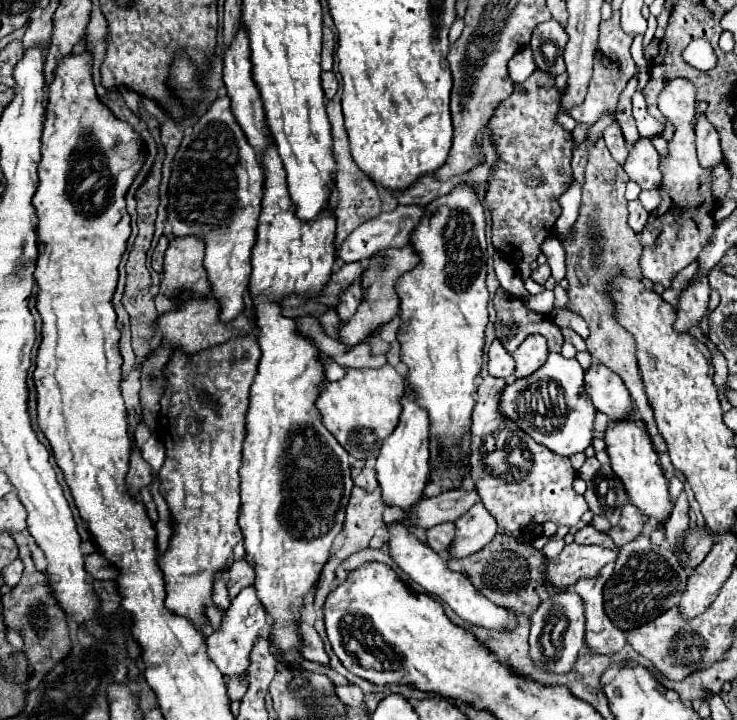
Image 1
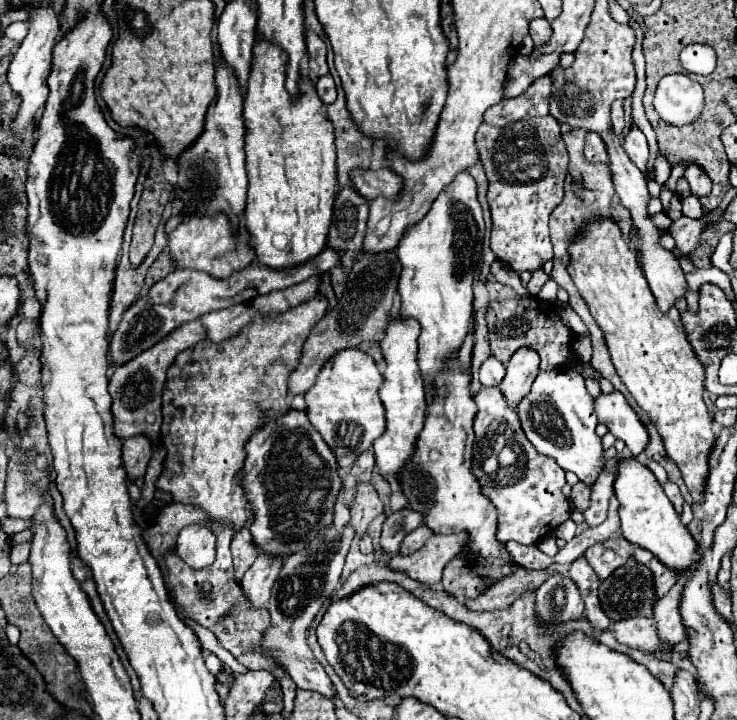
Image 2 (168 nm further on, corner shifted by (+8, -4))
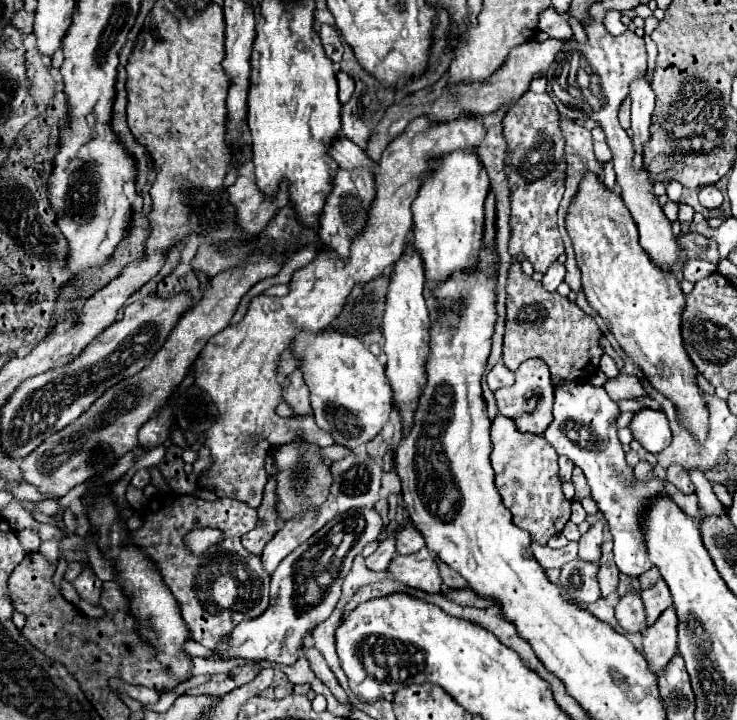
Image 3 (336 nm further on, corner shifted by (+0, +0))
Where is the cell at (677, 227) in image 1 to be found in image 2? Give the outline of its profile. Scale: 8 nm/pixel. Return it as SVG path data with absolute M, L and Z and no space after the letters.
M686 74L664 76L654 94L656 112L670 124L688 124L704 108L704 92Z

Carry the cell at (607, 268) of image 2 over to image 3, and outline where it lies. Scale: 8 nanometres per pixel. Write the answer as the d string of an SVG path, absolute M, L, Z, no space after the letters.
M586 174L582 178L580 194L572 200L572 208L568 208L566 230L574 242L576 262L578 268L582 270L582 288L586 300L602 316L602 320L608 324L608 330L618 340L620 348L642 370L648 382L662 396L674 402L678 412L678 422L696 438L698 444L702 444L708 438L708 426L710 426L708 408L704 404L704 396L698 386L698 370L692 364L682 342L682 312L684 312L686 298L680 290L678 280L674 276L664 278L664 274L660 274L660 270L656 270L656 266L648 262L648 256L644 254L644 250L640 250L640 244L636 242L636 226L622 198L610 192L594 174Z

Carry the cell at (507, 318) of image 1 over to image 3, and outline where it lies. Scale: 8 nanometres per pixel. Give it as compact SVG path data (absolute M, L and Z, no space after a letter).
M512 264L508 270L506 282L506 334L504 334L504 364L510 370L516 370L528 358L542 358L552 374L552 384L560 380L588 380L599 369L600 356L600 328L592 316L584 314L576 302L562 298L558 292L546 292L542 282L532 280L520 270L520 264Z

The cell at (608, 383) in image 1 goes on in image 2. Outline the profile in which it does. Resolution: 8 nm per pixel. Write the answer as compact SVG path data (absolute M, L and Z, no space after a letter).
M614 392L598 396L594 404L598 420L606 424L610 432L630 448L634 458L640 456L646 450L650 436L644 422L632 410L628 400L620 392Z

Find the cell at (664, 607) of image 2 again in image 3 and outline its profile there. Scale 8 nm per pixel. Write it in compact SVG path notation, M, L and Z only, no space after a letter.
M674 606L666 608L660 618L644 632L644 656L652 672L660 672L678 652L678 616Z

